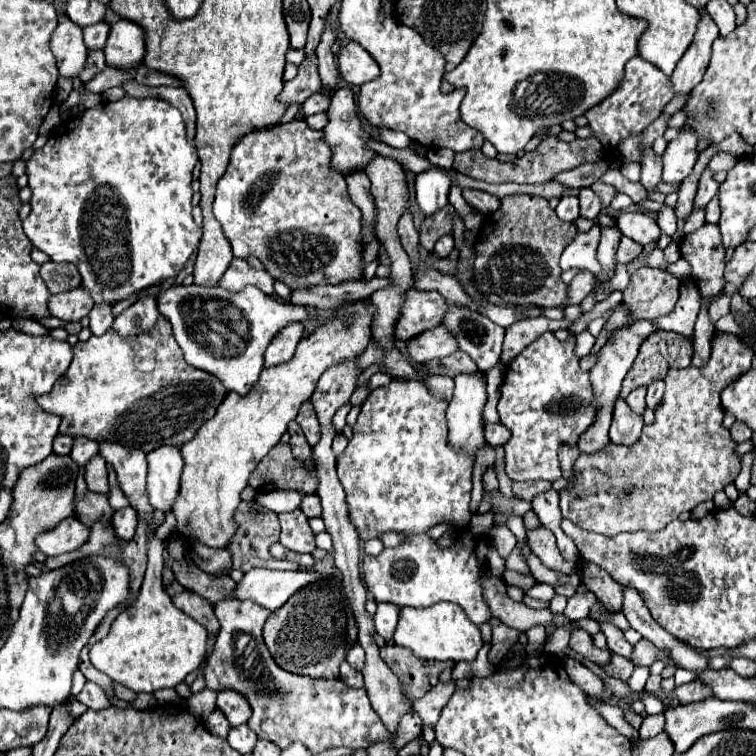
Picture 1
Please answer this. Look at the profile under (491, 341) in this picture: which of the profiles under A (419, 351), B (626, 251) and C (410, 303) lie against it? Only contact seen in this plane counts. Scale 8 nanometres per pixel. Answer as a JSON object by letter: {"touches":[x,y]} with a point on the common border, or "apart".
{"A":{"touches":[451,334]},"B":"apart","C":{"touches":[445,313]}}

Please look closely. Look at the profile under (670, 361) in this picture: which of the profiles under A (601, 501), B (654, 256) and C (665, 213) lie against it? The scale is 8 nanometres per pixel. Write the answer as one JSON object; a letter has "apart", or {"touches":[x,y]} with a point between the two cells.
{"A":{"touches":[675,367]},"B":"apart","C":"apart"}

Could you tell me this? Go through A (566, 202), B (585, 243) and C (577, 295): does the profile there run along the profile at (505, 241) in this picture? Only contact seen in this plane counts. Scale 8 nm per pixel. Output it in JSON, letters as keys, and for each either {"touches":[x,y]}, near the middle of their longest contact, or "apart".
{"A":{"touches":[562,219]},"B":{"touches":[563,251]},"C":{"touches":[567,294]}}

